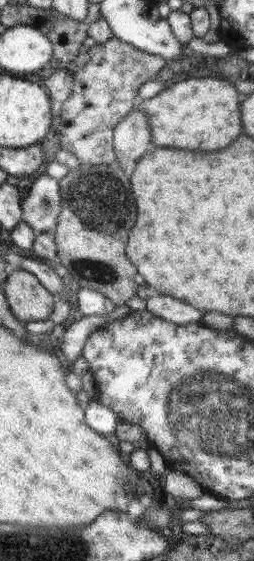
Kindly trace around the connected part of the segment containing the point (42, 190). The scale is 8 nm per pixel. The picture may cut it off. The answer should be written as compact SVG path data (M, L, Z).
M46 173L39 175L21 204L21 221L34 232L43 233L54 228L60 210L59 183Z

